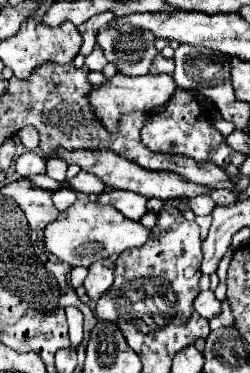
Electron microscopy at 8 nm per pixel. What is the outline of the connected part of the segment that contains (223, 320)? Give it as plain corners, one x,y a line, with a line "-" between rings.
227,299
222,303
222,313
209,321
211,330
222,326
228,327
234,325
234,317
232,316
231,309
229,306
225,307
225,304
229,304

